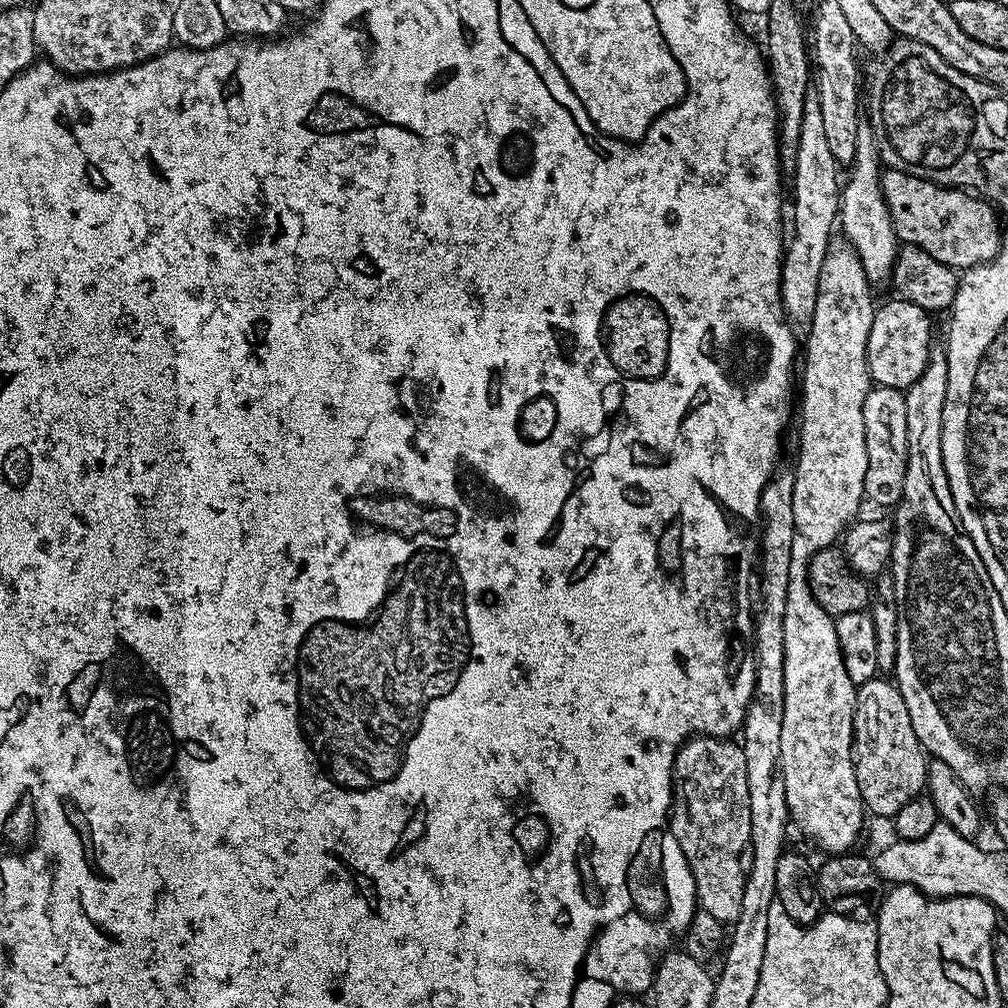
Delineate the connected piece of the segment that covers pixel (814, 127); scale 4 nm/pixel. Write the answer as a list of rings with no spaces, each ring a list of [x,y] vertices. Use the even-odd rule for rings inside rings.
[[[810,88],[805,96],[800,142],[797,150],[796,173],[792,176],[792,240],[787,241],[780,268],[780,301],[784,315],[793,326],[811,325],[814,306],[818,302],[818,278],[826,250],[834,239],[840,214],[842,174],[836,156],[827,143],[818,94]],[[833,228],[833,232],[832,232]]]

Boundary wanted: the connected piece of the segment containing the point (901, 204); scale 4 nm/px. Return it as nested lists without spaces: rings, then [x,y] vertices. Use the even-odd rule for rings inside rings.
[[[895,170],[885,171],[880,177],[880,185],[892,215],[897,241],[918,246],[926,250],[930,258],[938,258],[938,262],[957,270],[987,264],[999,254],[1001,217],[987,200],[968,190],[943,188],[940,184]]]

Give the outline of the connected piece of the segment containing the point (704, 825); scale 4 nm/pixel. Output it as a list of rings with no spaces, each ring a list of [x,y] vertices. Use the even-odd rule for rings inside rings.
[[[695,735],[687,740],[676,753],[676,764],[672,768],[672,782],[674,791],[672,794],[672,811],[670,813],[670,827],[674,834],[678,846],[682,846],[682,854],[694,874],[694,886],[696,887],[696,902],[699,911],[706,914],[714,914],[714,918],[719,920],[721,925],[731,925],[738,918],[738,910],[742,910],[742,892],[744,890],[745,874],[742,872],[739,855],[744,847],[749,845],[750,838],[750,786],[746,786],[746,754],[739,743],[735,744],[735,739],[721,738],[718,736]]]

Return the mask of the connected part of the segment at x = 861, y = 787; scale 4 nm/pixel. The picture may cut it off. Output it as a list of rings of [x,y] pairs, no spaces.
[[[877,678],[859,685],[856,689],[856,717],[852,723],[854,733],[854,763],[858,790],[864,800],[865,809],[876,816],[894,818],[906,802],[925,791],[928,782],[928,760],[924,748],[914,734],[914,726],[910,722],[910,710],[906,710],[906,702],[900,689],[888,678]]]

